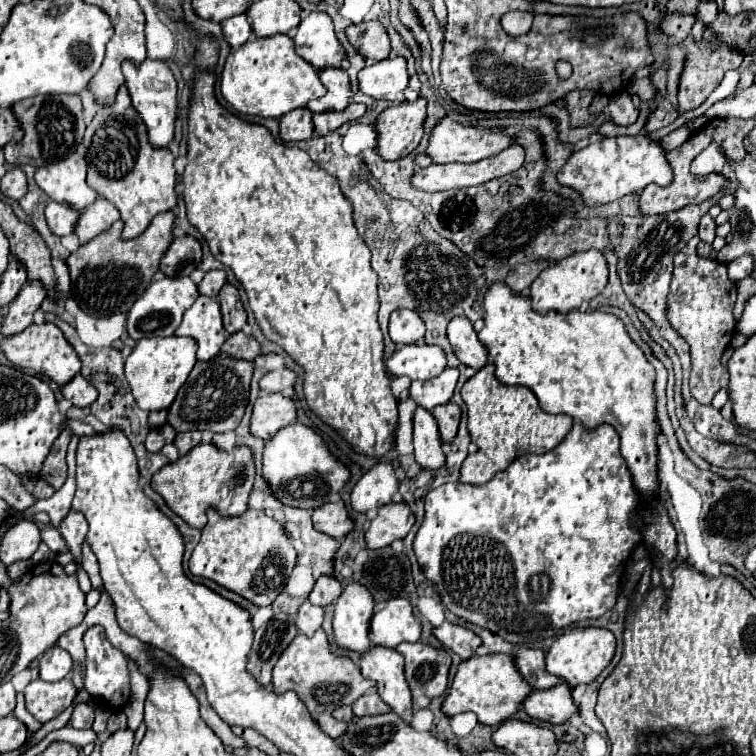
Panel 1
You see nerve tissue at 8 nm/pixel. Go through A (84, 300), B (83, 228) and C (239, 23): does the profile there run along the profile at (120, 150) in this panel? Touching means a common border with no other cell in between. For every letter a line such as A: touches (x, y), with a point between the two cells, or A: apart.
A: touches (145, 228)
B: touches (112, 204)
C: apart

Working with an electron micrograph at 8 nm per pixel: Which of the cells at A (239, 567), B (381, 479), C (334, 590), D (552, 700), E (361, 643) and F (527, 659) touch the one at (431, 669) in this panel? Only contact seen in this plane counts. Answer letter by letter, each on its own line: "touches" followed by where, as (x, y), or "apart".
A: apart
B: apart
C: apart
D: apart
E: apart
F: apart

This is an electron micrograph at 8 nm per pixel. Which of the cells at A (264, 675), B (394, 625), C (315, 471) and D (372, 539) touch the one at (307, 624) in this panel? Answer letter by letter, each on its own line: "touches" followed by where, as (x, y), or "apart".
A: touches (296, 625)
B: apart
C: apart
D: apart

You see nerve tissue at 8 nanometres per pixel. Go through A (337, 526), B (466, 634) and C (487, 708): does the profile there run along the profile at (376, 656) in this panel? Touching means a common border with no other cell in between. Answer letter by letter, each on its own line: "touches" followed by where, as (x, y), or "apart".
A: apart
B: apart
C: apart

